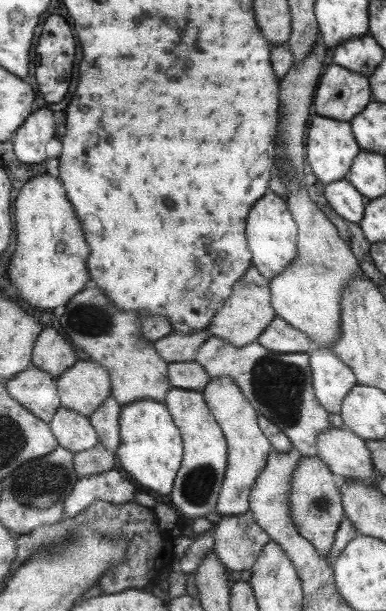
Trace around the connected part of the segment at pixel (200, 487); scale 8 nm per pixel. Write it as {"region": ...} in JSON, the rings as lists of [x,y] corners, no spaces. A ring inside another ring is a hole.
{"region":[[[171,388],[165,397],[173,422],[183,436],[183,465],[176,474],[172,493],[169,493],[170,501],[179,513],[194,519],[213,511],[227,471],[227,438],[204,398],[196,390],[178,388]]]}

